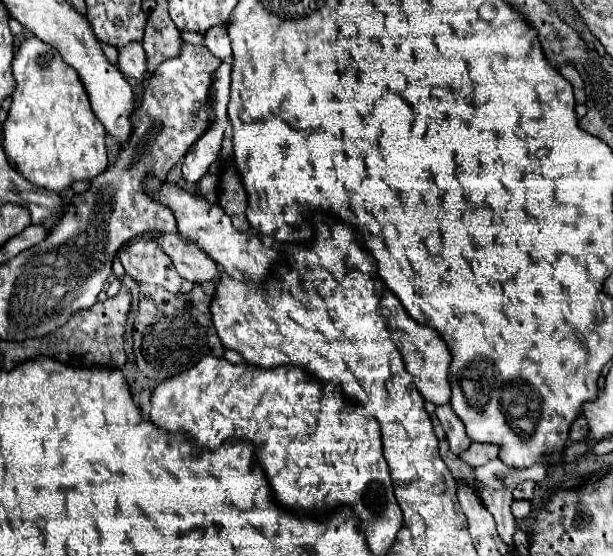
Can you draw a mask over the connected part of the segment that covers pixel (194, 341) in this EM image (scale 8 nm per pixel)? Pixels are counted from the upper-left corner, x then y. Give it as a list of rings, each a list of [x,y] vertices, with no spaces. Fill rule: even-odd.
[[[139,283],[139,311],[133,323],[133,349],[137,367],[161,383],[185,369],[191,369],[205,355],[223,357],[223,345],[213,329],[209,305],[215,283],[197,283],[191,293],[167,293],[149,283]]]

